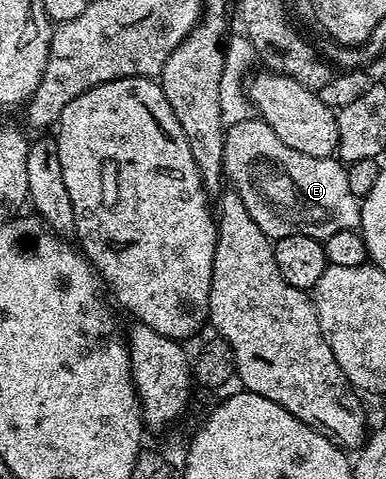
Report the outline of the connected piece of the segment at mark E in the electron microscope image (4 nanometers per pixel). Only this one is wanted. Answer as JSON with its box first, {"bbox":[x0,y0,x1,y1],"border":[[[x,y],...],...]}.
{"bbox":[222,118,361,242],"border":[[[246,118],[229,126],[222,162],[228,183],[233,183],[232,191],[243,198],[255,226],[271,238],[307,234],[323,242],[344,228],[361,227],[359,197],[351,194],[351,186],[347,186],[346,165],[337,158],[311,158],[291,150],[265,120]]]}

